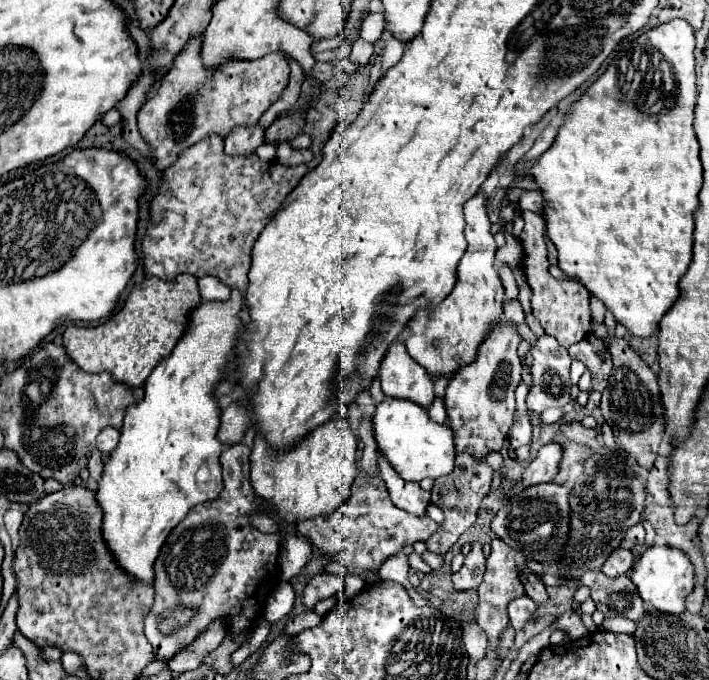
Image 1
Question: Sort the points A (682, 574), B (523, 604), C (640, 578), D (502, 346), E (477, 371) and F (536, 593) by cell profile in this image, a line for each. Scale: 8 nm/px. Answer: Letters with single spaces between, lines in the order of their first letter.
A C
B
D E
F

